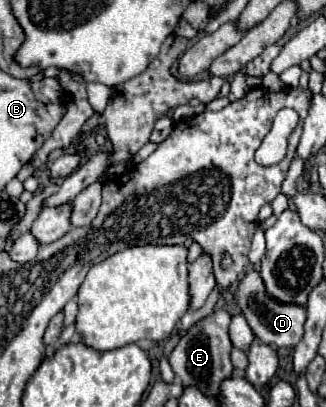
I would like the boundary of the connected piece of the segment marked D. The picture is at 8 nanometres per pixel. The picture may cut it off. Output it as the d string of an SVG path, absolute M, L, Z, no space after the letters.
M250 271L244 275L244 279L238 281L238 287L234 291L234 301L240 307L240 313L246 317L252 333L262 341L262 343L272 343L276 347L294 347L300 337L304 335L304 321L306 321L306 309L302 305L294 303L280 303L274 299L260 277L258 271Z

